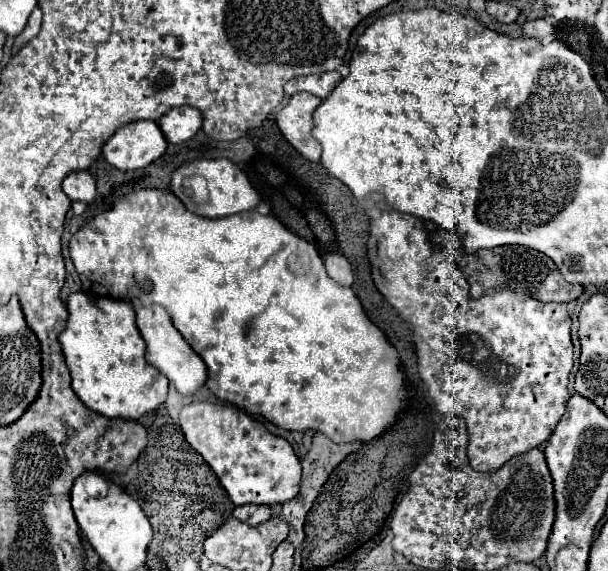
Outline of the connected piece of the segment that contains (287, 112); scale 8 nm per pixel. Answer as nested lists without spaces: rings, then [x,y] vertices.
[[[297,93],[289,103],[279,111],[277,125],[283,137],[309,161],[319,161],[321,145],[311,135],[313,129],[313,111],[319,107],[321,99],[309,93]]]

